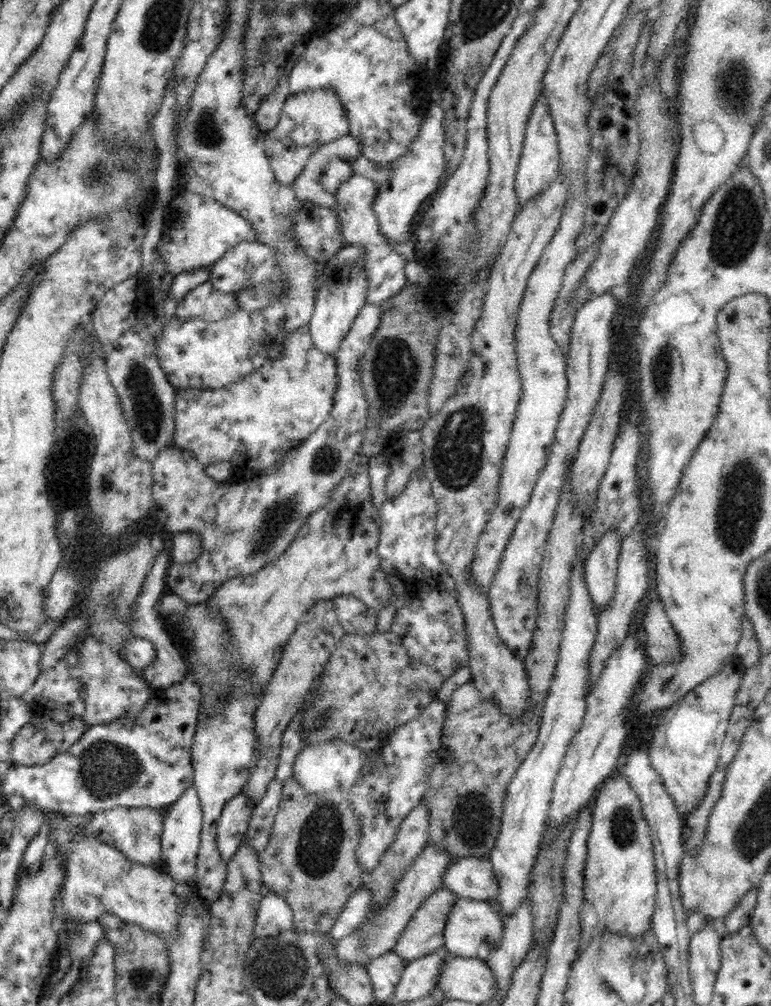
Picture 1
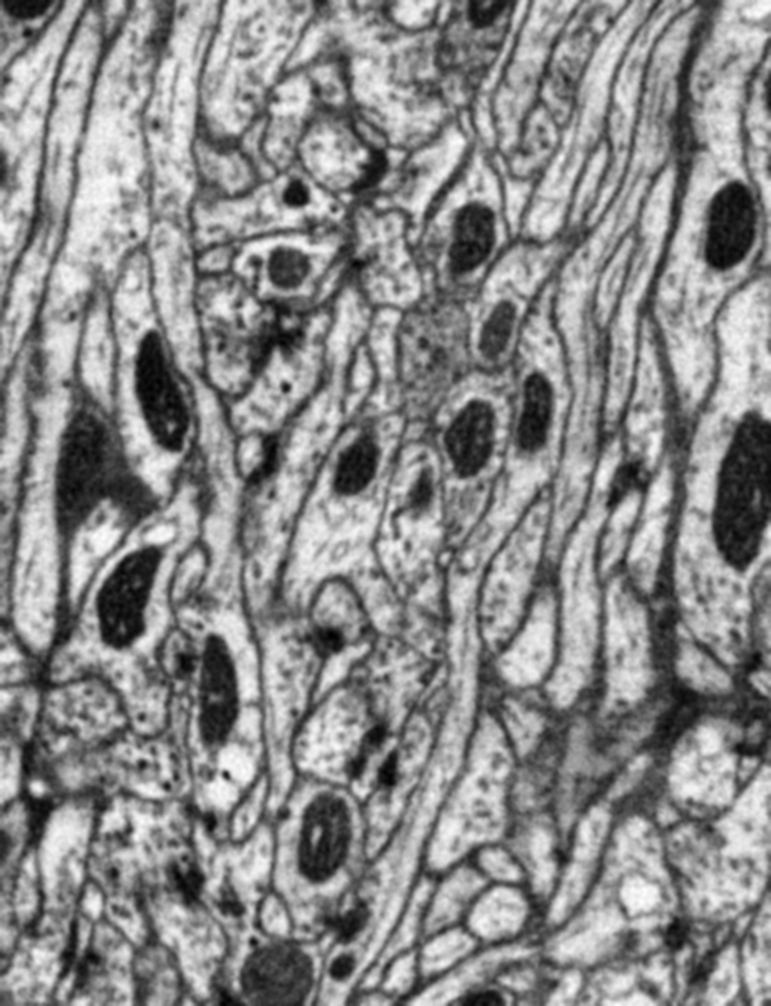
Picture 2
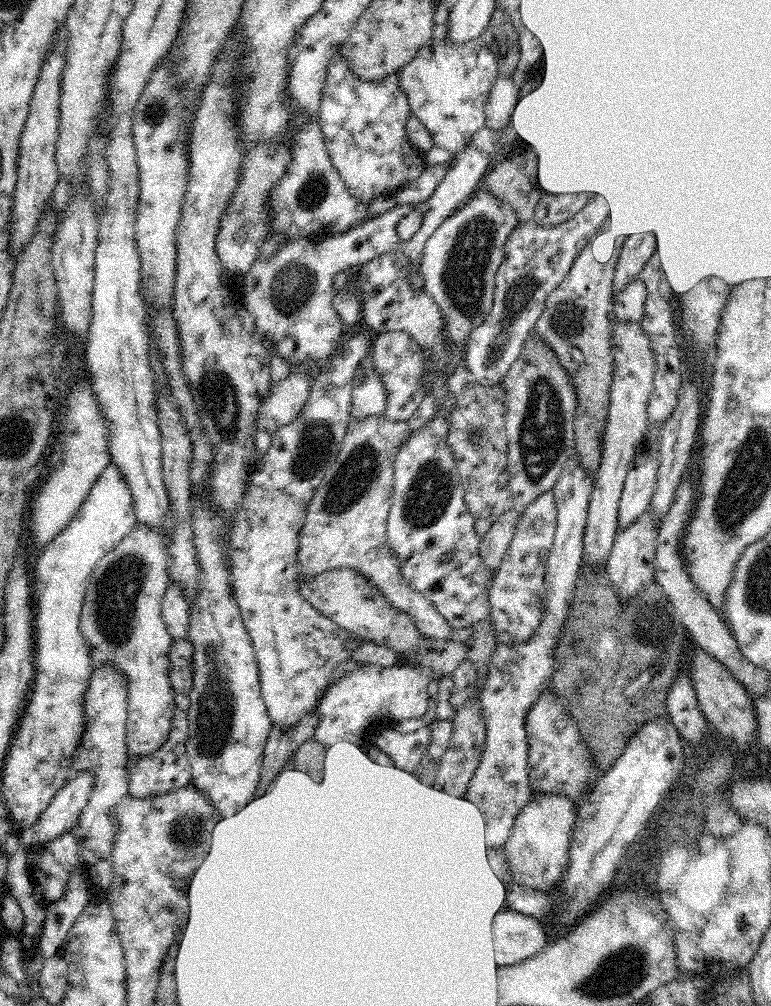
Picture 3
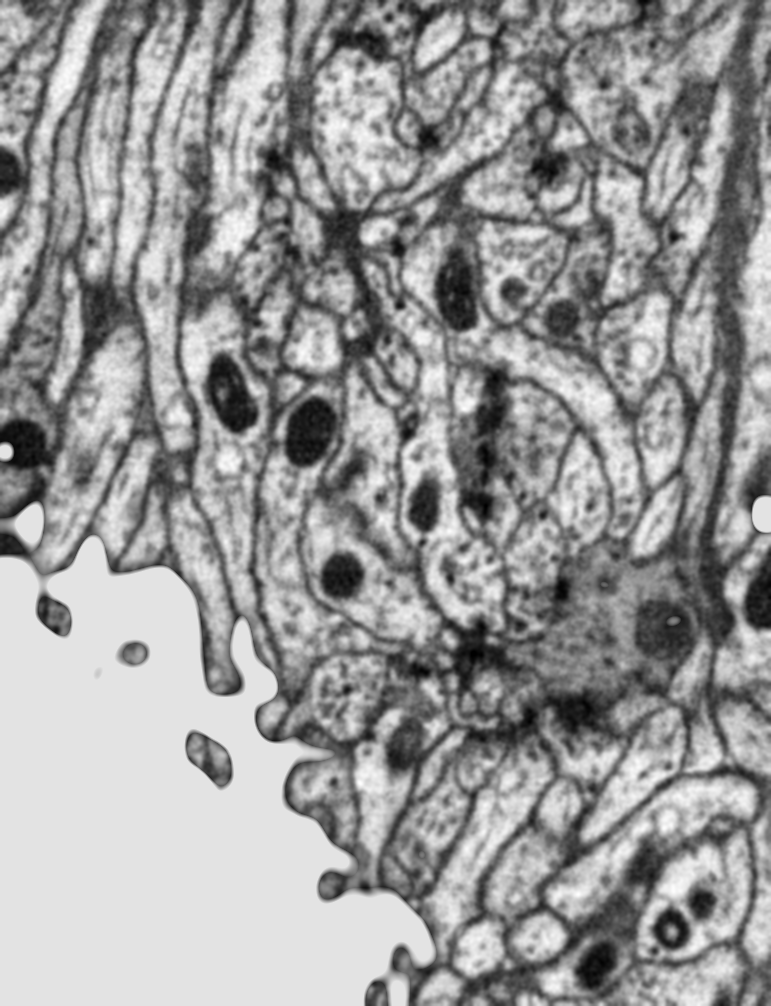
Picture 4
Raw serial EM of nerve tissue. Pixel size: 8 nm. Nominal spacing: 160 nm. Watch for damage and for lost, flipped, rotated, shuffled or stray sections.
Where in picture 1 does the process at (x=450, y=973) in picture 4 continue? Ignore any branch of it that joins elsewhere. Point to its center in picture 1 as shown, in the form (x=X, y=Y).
(x=385, y=971)

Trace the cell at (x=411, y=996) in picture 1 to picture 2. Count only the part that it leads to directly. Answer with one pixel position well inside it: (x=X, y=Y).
(x=440, y=953)

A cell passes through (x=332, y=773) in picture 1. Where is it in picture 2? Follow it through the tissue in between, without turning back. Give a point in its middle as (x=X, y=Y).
(x=330, y=743)

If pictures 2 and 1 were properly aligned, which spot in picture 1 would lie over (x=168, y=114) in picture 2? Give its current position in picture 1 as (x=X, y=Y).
(x=175, y=120)

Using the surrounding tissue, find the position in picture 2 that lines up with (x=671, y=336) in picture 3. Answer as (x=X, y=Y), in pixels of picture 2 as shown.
(x=669, y=324)

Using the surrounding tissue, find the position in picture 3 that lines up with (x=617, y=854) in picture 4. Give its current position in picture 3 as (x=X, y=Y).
(x=630, y=865)

